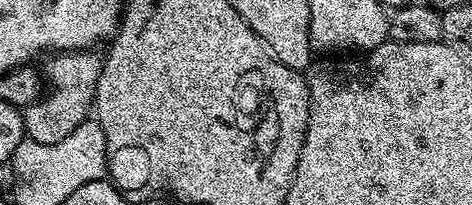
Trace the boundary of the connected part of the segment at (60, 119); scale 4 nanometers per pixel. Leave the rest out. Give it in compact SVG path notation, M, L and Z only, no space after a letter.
M95 49L86 50L62 50L53 53L47 59L48 67L43 67L42 74L46 79L47 90L39 102L23 107L24 133L29 139L40 144L55 144L70 135L74 128L90 118L94 110L96 100L96 85L100 79L100 72L104 69L104 59L100 54L96 55Z

